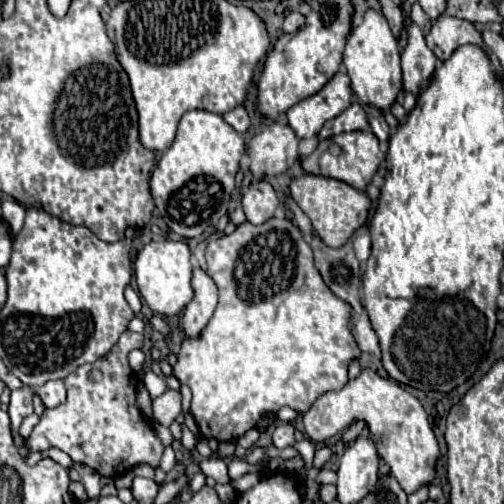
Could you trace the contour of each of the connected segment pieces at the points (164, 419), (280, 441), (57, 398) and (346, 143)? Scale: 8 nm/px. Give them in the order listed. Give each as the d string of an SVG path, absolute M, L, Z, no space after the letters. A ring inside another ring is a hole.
M168 390L154 400L154 422L162 426L170 426L182 414L180 406L180 392Z
M280 424L276 430L274 430L274 434L272 434L272 442L274 442L274 446L278 448L278 450L282 450L282 448L288 448L288 446L294 446L294 424Z
M50 380L44 386L36 388L34 392L40 396L40 400L44 402L46 408L56 408L66 402L66 388L64 388L62 380Z
M360 130L360 132L348 132L348 134L338 134L338 136L320 140L316 150L310 156L302 158L302 170L306 174L342 180L342 182L354 186L356 190L366 190L366 186L370 184L382 158L384 158L384 154L380 150L380 144L378 144L378 138L374 136L374 132Z

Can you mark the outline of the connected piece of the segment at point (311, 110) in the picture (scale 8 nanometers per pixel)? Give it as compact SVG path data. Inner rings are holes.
M338 72L320 92L288 108L288 124L298 138L314 138L326 120L336 118L352 104L348 74Z

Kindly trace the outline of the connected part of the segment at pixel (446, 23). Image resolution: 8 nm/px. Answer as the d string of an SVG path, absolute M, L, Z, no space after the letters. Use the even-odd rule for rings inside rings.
M444 14L426 34L426 44L438 56L438 60L446 60L462 44L476 44L486 48L482 36L474 30L474 24Z

